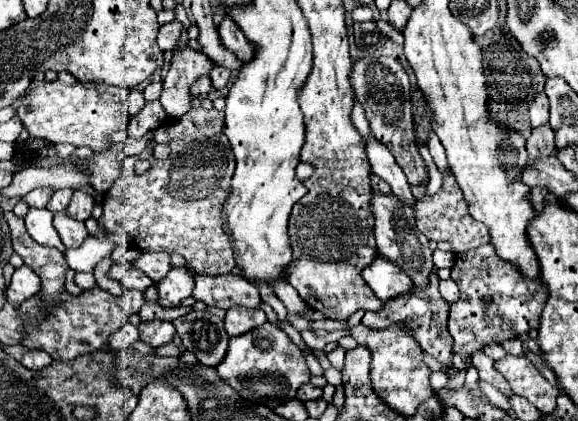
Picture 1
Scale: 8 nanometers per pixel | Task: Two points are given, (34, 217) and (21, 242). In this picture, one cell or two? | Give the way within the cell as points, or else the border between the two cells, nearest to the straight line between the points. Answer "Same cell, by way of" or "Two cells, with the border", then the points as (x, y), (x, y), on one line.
Two cells, with the border (24, 219), (26, 230), (34, 242), (45, 247), (57, 248), (61, 253), (65, 254)

